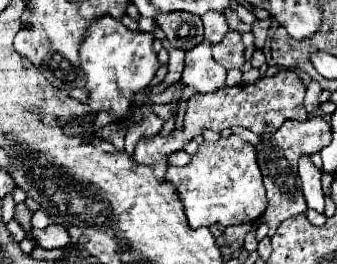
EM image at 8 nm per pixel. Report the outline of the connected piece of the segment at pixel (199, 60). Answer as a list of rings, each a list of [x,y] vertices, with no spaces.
[[[202,41],[192,51],[186,51],[186,67],[182,73],[182,81],[188,87],[198,89],[198,93],[210,93],[224,85],[226,69],[220,63],[214,63],[212,43]]]

